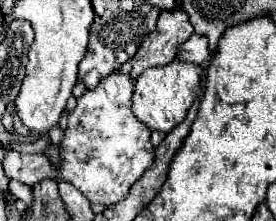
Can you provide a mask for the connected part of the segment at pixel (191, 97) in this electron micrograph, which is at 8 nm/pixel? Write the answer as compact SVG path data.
M173 61L163 67L151 67L141 73L141 77L135 81L133 91L133 115L151 131L169 133L175 125L183 121L187 115L187 109L199 95L199 75L201 67L193 63L181 63Z

